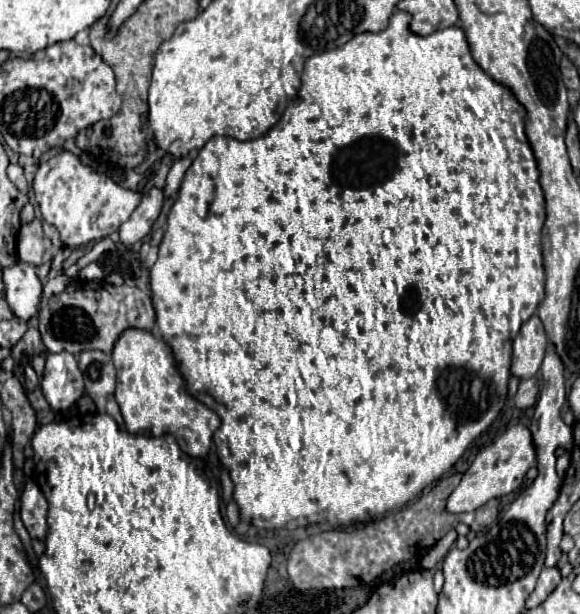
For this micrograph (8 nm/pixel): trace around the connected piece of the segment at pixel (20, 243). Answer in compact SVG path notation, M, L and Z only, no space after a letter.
M39 219L21 227L17 237L17 257L21 263L39 267L43 263L49 263L56 253L57 249L51 239L45 237Z

